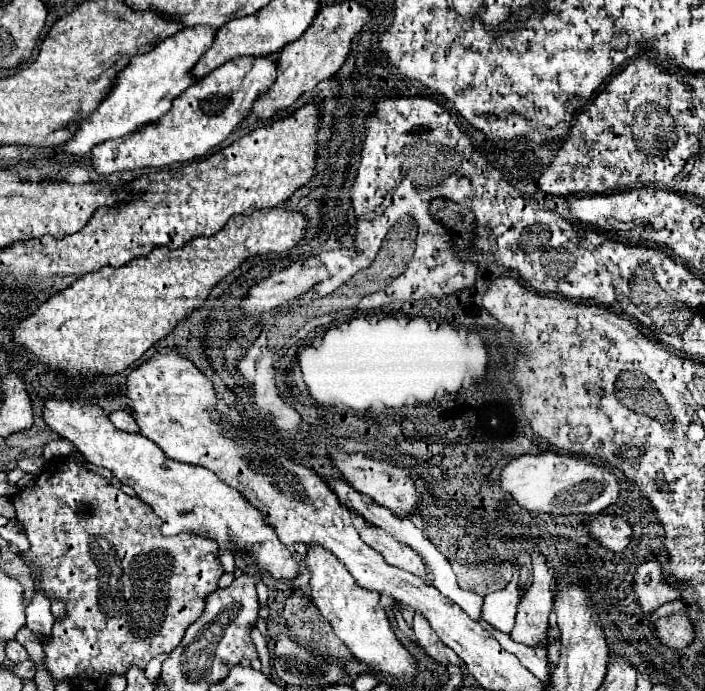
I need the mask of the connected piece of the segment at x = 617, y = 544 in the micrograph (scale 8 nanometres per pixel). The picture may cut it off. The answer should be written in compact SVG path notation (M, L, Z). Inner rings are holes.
M598 515L594 517L592 521L584 523L588 535L600 543L602 547L614 551L614 553L620 553L624 551L624 547L630 543L630 535L632 535L632 529L630 525L620 519L620 517L606 517L606 515Z

